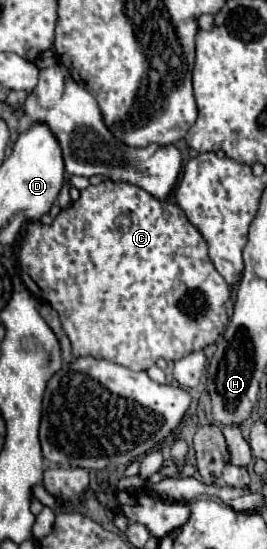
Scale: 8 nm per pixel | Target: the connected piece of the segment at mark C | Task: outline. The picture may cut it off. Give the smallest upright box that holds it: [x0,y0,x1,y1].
[16,180,230,370]

